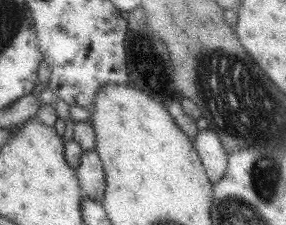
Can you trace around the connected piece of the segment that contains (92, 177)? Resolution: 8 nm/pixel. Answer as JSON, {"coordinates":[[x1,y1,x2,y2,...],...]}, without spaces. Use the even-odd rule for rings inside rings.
{"coordinates":[[94,150,82,151,75,175,82,195,100,201,105,189,105,174,102,162]]}

